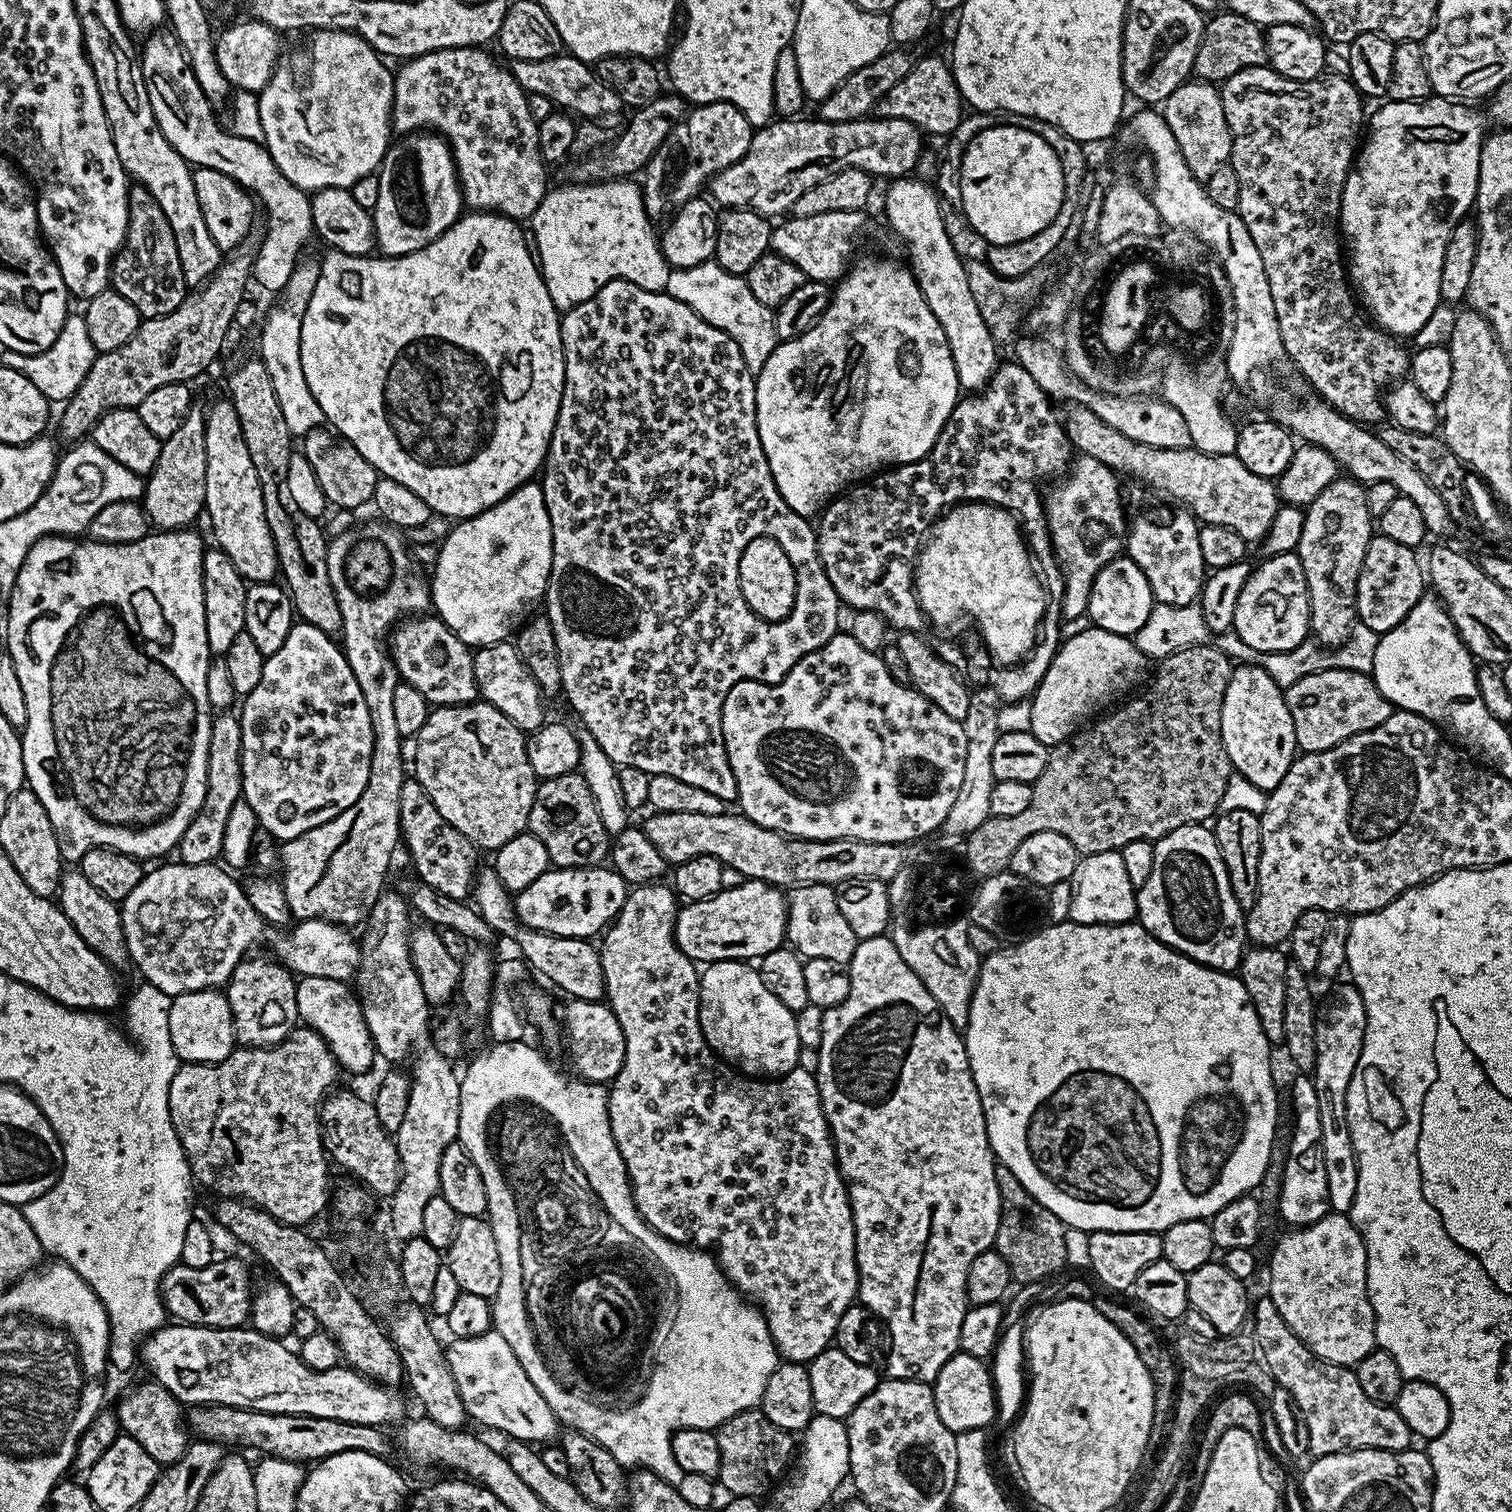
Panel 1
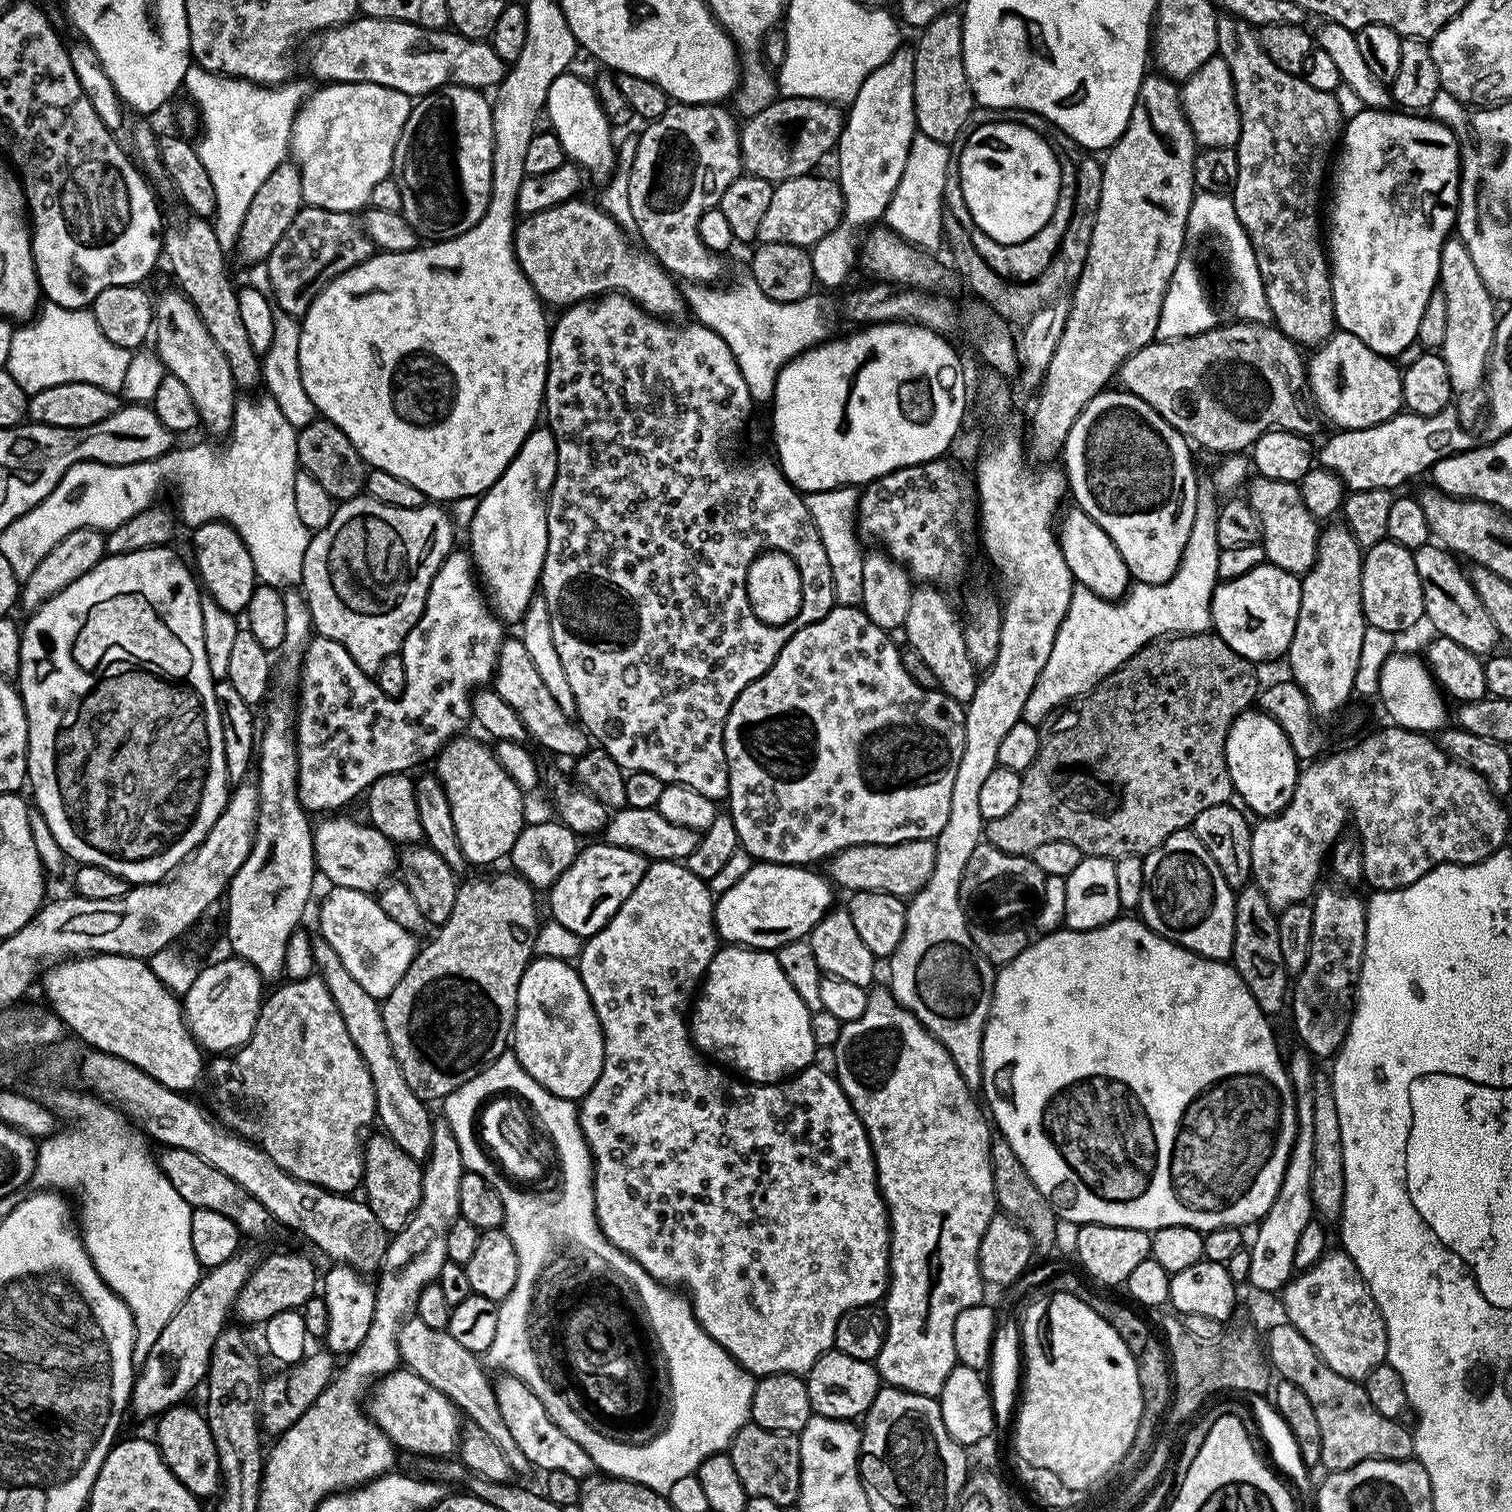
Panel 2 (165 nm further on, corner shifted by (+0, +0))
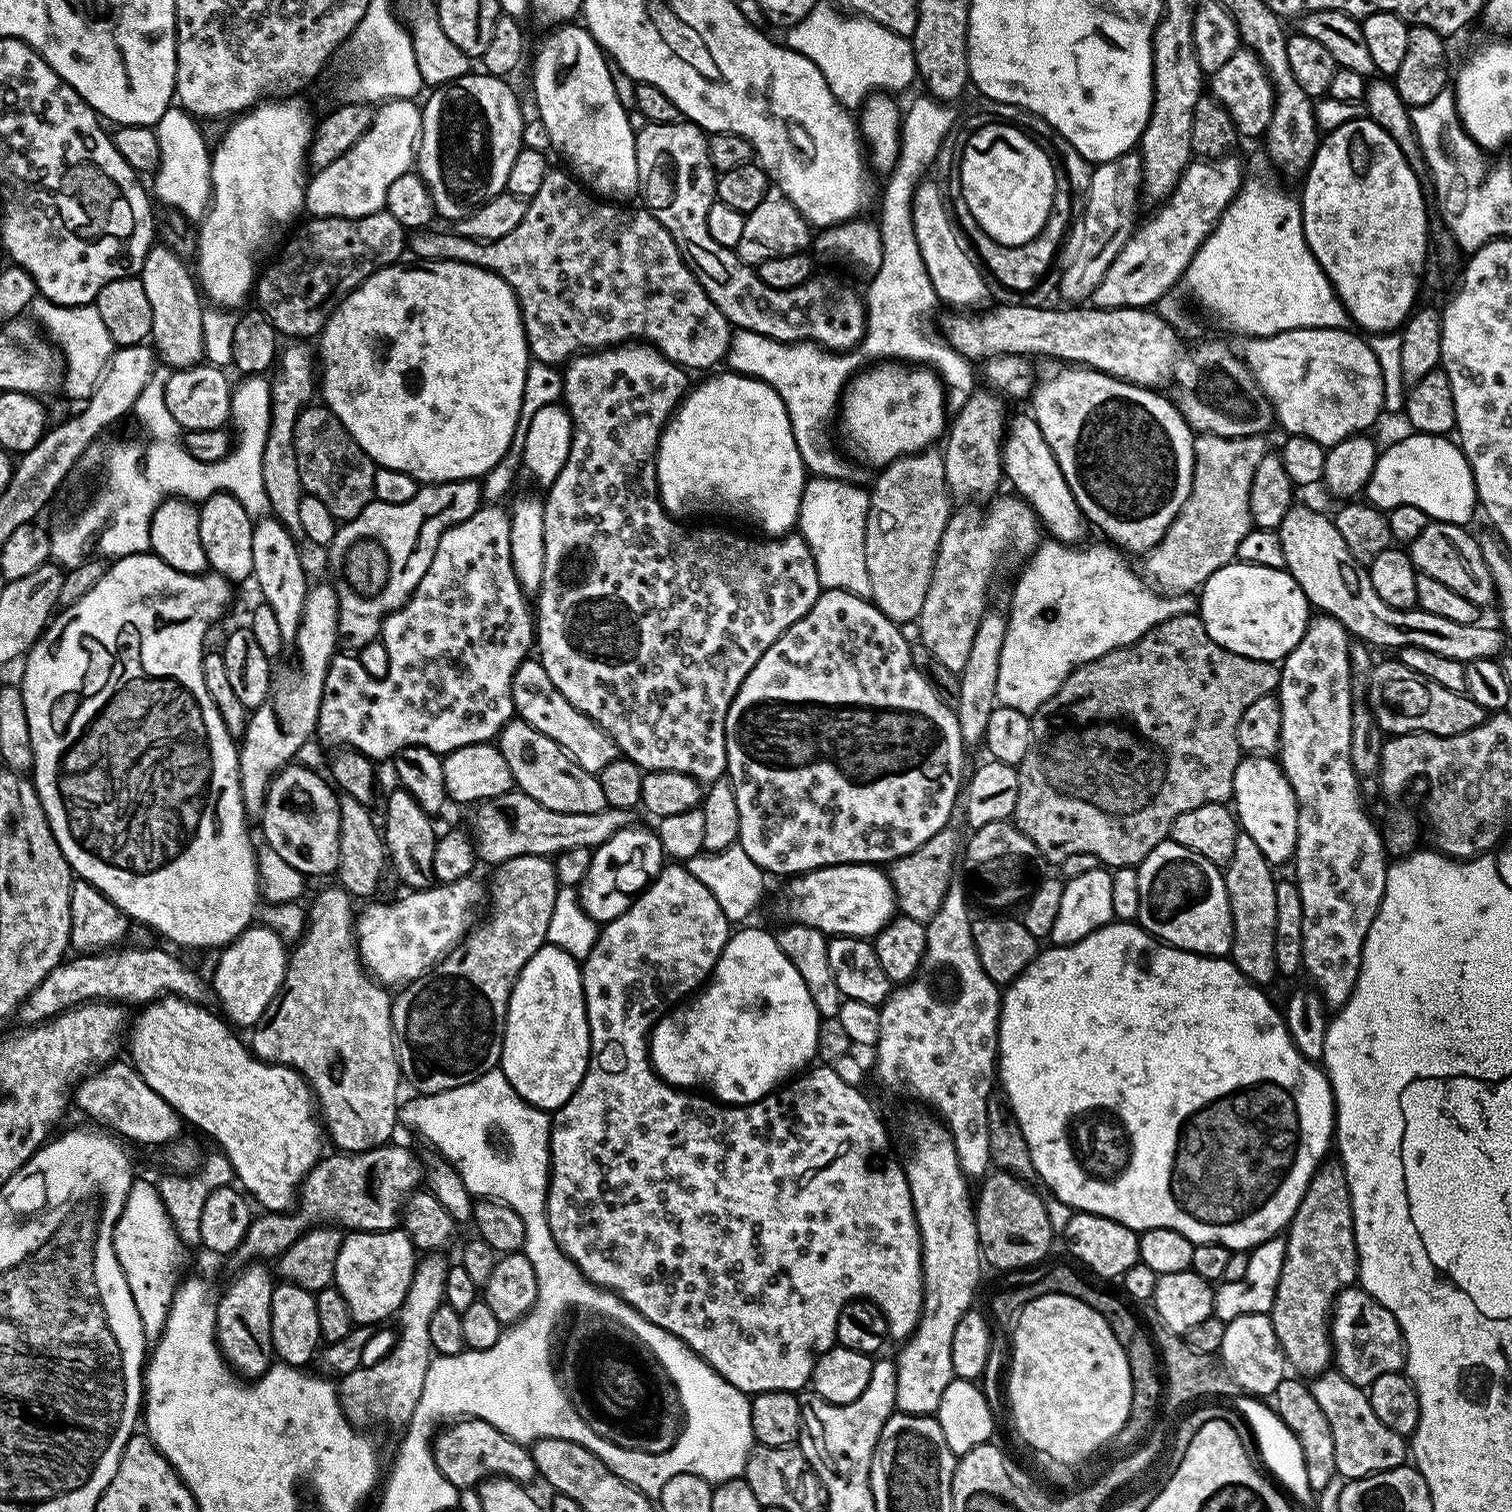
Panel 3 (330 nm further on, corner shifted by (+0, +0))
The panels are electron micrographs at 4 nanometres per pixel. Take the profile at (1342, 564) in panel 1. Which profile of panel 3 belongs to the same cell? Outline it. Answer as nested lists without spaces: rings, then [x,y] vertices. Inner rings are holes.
[[[1313,615],[1298,646],[1294,646],[1294,650],[1290,650],[1290,654],[1284,657],[1280,664],[1278,689],[1282,710],[1278,763],[1294,790],[1298,806],[1294,879],[1298,894],[1302,894],[1303,971],[1308,972],[1309,978],[1312,979],[1311,987],[1324,999],[1324,1007],[1328,1010],[1343,1008],[1350,994],[1354,994],[1354,986],[1358,982],[1362,966],[1366,934],[1380,909],[1390,867],[1389,861],[1384,861],[1385,837],[1364,813],[1365,801],[1362,799],[1360,784],[1356,781],[1354,766],[1350,762],[1354,685],[1349,643],[1350,637],[1342,622],[1338,622],[1333,616]]]

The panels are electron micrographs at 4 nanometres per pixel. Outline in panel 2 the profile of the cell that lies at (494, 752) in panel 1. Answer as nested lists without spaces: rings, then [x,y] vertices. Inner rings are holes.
[[[461,734],[444,745],[435,757],[435,764],[434,775],[445,788],[457,831],[457,844],[467,863],[474,866],[503,861],[526,823],[524,804],[520,801],[522,789],[506,770],[502,770],[495,751],[480,740],[471,740],[468,734]]]

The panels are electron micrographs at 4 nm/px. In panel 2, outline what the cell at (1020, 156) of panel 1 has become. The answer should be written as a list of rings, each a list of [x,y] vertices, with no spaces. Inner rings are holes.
[[[988,124],[974,130],[974,132],[970,134],[969,141],[966,142],[965,149],[962,150],[960,160],[962,197],[964,197],[965,204],[972,215],[972,224],[996,242],[1010,244],[1018,243],[1020,240],[1030,239],[1046,226],[1046,222],[1048,222],[1050,216],[1054,214],[1055,203],[1058,202],[1060,186],[1060,160],[1058,156],[1052,153],[1052,148],[1047,143],[1051,144],[1043,135],[1036,133],[1034,130],[1022,124]]]

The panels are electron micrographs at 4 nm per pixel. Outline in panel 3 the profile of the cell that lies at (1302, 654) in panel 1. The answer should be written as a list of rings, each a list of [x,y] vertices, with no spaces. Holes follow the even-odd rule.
[[[1044,540],[1027,559],[1027,565],[1010,592],[1006,642],[1002,642],[998,662],[996,698],[1003,707],[1022,710],[1022,714],[1032,716],[1048,697],[1059,690],[1074,669],[1102,658],[1110,650],[1133,644],[1155,624],[1174,616],[1191,615],[1197,609],[1193,595],[1161,594],[1122,560],[1123,553],[1117,547],[1104,544],[1076,547],[1060,541]]]

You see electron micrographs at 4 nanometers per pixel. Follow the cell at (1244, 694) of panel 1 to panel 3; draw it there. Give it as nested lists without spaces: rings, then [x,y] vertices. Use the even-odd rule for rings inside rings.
[[[1245,755],[1240,761],[1238,770],[1234,770],[1234,815],[1239,827],[1262,850],[1268,863],[1279,866],[1293,859],[1296,854],[1298,838],[1298,806],[1294,798],[1294,790],[1280,769],[1279,763],[1270,756]]]

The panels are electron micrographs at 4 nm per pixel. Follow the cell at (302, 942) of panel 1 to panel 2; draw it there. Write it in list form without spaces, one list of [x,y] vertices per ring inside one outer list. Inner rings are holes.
[[[335,886],[327,890],[328,897],[320,904],[319,935],[334,948],[343,966],[367,994],[375,998],[388,996],[402,982],[402,974],[416,957],[417,937],[390,918],[375,895]]]

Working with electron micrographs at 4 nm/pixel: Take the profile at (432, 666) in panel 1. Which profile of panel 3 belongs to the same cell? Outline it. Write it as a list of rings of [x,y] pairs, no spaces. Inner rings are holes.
[[[513,718],[500,731],[498,747],[502,758],[510,765],[512,783],[519,791],[530,794],[534,802],[550,806],[550,810],[562,810],[566,814],[594,814],[594,810],[608,807],[606,794],[602,794],[599,775],[582,770],[554,738],[546,738],[534,726]]]

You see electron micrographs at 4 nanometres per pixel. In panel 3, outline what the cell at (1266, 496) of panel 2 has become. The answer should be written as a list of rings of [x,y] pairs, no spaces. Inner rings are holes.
[[[1297,503],[1288,511],[1286,518],[1282,518],[1278,531],[1282,554],[1286,554],[1286,571],[1292,575],[1294,582],[1298,582],[1298,586],[1302,586],[1302,594],[1306,594],[1309,605],[1317,613],[1333,616],[1335,620],[1342,622],[1349,637],[1373,649],[1430,650],[1434,654],[1442,654],[1442,658],[1460,660],[1464,665],[1472,660],[1496,660],[1505,651],[1506,637],[1499,627],[1491,628],[1485,622],[1450,622],[1450,618],[1430,614],[1419,606],[1386,606],[1386,602],[1382,602],[1382,598],[1374,594],[1374,586],[1370,586],[1367,567],[1359,564],[1350,550],[1346,550],[1346,541],[1342,534],[1338,534],[1335,519],[1328,517],[1327,520],[1322,513]]]

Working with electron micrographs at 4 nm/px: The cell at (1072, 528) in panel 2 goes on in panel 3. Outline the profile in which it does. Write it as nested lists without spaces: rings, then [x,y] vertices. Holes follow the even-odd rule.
[[[1031,414],[1012,416],[1007,421],[1003,438],[1003,475],[1007,483],[1012,483],[1017,488],[1013,489],[1036,511],[1041,525],[1053,541],[1076,546],[1084,540],[1083,536],[1090,532],[1084,519],[1084,511],[1078,506],[1046,438],[1042,438],[1038,422]]]

